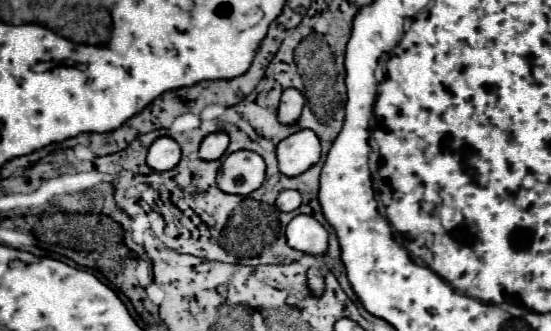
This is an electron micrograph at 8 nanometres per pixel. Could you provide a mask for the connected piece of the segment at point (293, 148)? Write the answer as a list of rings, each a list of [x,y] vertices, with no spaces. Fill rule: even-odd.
[[[308,128],[280,140],[276,148],[280,172],[286,176],[298,176],[320,160],[320,140]]]

